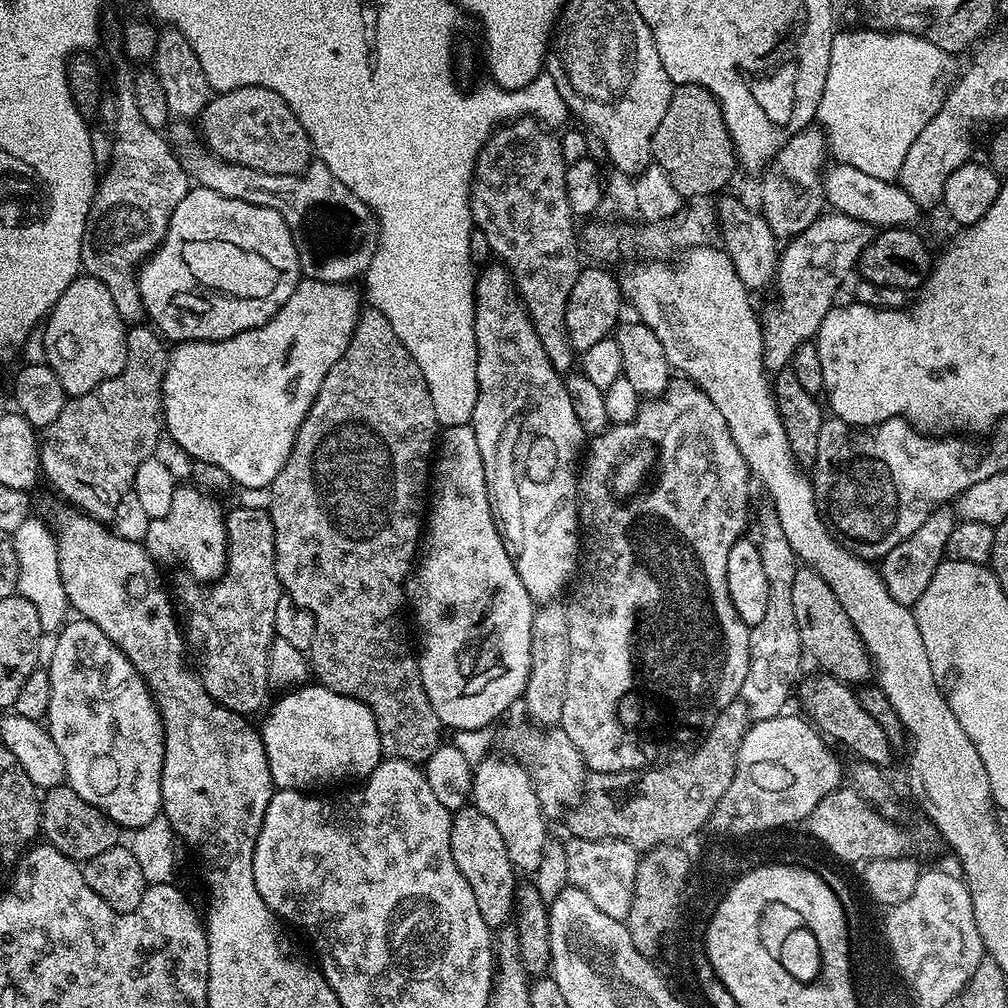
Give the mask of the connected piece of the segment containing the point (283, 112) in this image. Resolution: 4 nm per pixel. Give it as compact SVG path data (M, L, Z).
M242 86L229 92L213 95L204 111L198 117L198 132L202 143L213 156L227 160L230 164L250 166L254 170L262 170L266 174L290 174L299 176L314 160L314 145L308 132L298 122L295 110L274 90L266 90L266 86Z

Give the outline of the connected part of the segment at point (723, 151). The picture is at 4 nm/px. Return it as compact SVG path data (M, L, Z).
M677 84L673 87L670 106L666 106L666 114L662 114L662 122L658 122L658 130L654 130L652 135L652 158L655 164L662 166L662 170L666 170L666 178L670 178L674 190L685 198L712 198L708 196L715 192L723 193L732 175L738 172L736 148L728 137L720 103L701 84Z

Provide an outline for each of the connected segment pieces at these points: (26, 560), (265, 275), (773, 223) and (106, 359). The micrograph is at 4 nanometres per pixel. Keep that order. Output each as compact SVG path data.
M29 518L18 526L16 532L10 536L14 551L18 554L18 586L16 587L19 595L25 596L34 605L34 610L38 610L38 622L45 633L55 633L57 629L65 623L66 617L70 612L70 605L66 598L66 590L62 586L62 574L58 570L58 546L56 545L56 533L51 527L48 528L42 521L36 518Z
M199 186L189 187L186 198L182 198L182 202L178 202L178 206L174 206L174 214L168 223L164 241L157 246L155 252L147 257L138 268L140 297L144 303L147 319L149 321L153 320L151 323L154 325L155 331L168 342L225 340L226 338L234 338L246 330L254 330L258 326L262 326L283 306L286 298L290 298L290 294L294 294L294 290L299 286L301 279L302 273L298 250L294 246L294 238L288 228L288 223L284 221L282 214L278 214L278 210L270 210L266 206L254 206L250 202L242 202L238 198L226 198L214 190Z
M809 126L796 136L791 136L786 146L765 168L758 206L777 239L792 239L822 214L826 202L822 178L824 156L827 157L827 154L827 141L823 131L819 127Z
M81 274L66 288L49 313L42 335L45 363L58 375L70 398L89 393L95 386L122 372L128 357L127 329L105 283Z

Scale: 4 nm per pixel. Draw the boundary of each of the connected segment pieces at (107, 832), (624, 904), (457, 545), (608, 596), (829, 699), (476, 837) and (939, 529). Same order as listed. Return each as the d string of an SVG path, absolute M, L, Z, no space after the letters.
M67 783L49 788L43 793L40 801L40 827L47 843L77 862L94 858L94 854L102 854L102 850L110 850L122 840L118 825L103 812L90 806L90 802L78 798L78 794L74 794Z
M569 839L565 846L568 883L582 890L590 902L610 914L610 918L627 921L630 902L634 898L634 882L638 863L637 849L624 840L577 840Z
M471 423L459 424L443 429L438 436L438 451L434 456L434 467L430 472L430 507L426 512L426 527L422 533L422 543L414 561L414 567L406 585L406 600L410 612L416 615L416 624L420 627L418 636L418 659L422 686L426 686L426 698L430 698L430 706L434 706L434 714L438 714L441 725L445 729L452 728L457 733L478 730L480 727L495 725L496 719L524 695L531 668L531 622L534 613L534 601L526 594L526 586L522 586L522 578L518 578L516 563L506 550L504 537L500 534L500 525L492 515L492 499L488 496L488 479L482 462L482 454L478 450L478 438L474 434Z
M672 378L668 383L668 388L660 396L653 396L641 403L638 414L630 422L613 424L605 428L603 432L593 435L586 448L587 456L588 461L585 464L583 461L582 471L578 476L578 507L580 509L580 527L582 529L582 548L584 551L582 556L582 575L579 577L579 580L581 579L580 585L577 586L576 593L572 596L572 601L566 604L567 612L565 616L566 622L569 624L570 634L569 674L567 675L565 705L562 708L558 726L566 734L566 738L570 738L570 742L574 742L574 746L578 746L585 765L592 772L643 770L653 767L661 759L659 756L663 754L664 747L667 744L684 744L691 738L692 732L701 731L700 733L703 733L705 730L711 729L716 720L716 715L739 697L742 682L746 682L746 670L750 666L750 638L748 637L750 628L749 625L742 622L742 618L738 618L738 610L734 610L734 602L730 602L730 586L726 582L726 558L730 558L730 546L734 546L734 542L738 542L745 535L744 527L748 524L748 495L752 492L754 477L748 471L746 458L742 458L742 450L738 450L738 442L732 437L730 426L726 424L726 418L722 416L722 410L718 410L718 406L714 406L714 402L710 402L708 395L697 384L692 383L687 378Z
M827 674L819 675L812 676L809 680L801 679L798 684L798 696L800 692L800 700L808 711L804 711L807 719L825 737L833 736L838 743L845 744L853 752L853 757L887 766L892 760L894 749L890 738L886 738L886 730L882 730L882 726L878 726L878 722L874 722L866 710L862 710L859 695L849 685Z
M474 806L462 807L454 812L452 818L450 846L454 862L458 862L462 878L470 882L470 890L474 890L474 902L478 902L478 911L488 927L496 930L507 925L514 916L518 872L512 867L510 854L506 854L506 842L502 842L498 826L494 826L494 822L490 822L482 810Z
M939 506L933 509L932 513L894 550L890 550L879 561L878 571L880 576L886 582L886 590L890 590L890 596L896 602L907 608L912 608L918 598L922 598L926 586L930 586L930 578L934 578L934 570L938 570L940 561L945 559L946 553L944 547L950 538L954 527L954 512L951 507Z

